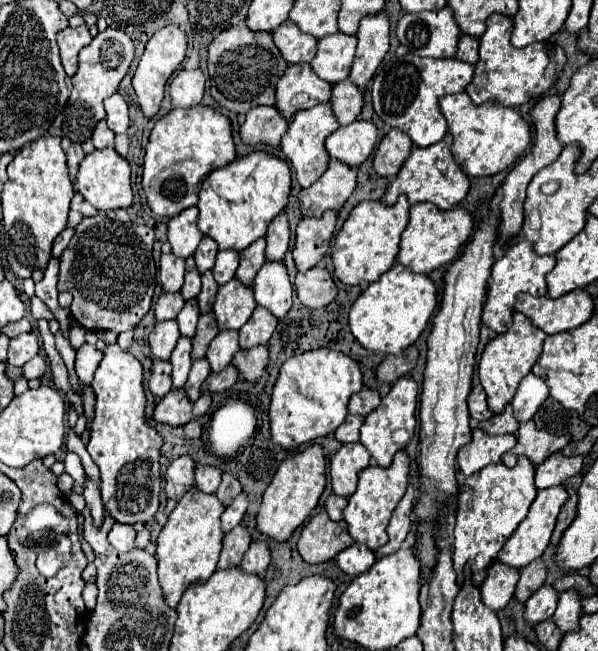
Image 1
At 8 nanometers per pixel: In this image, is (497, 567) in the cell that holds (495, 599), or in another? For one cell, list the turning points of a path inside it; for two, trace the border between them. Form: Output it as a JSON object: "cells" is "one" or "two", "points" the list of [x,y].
{"cells":"one","points":[[494,584]]}

